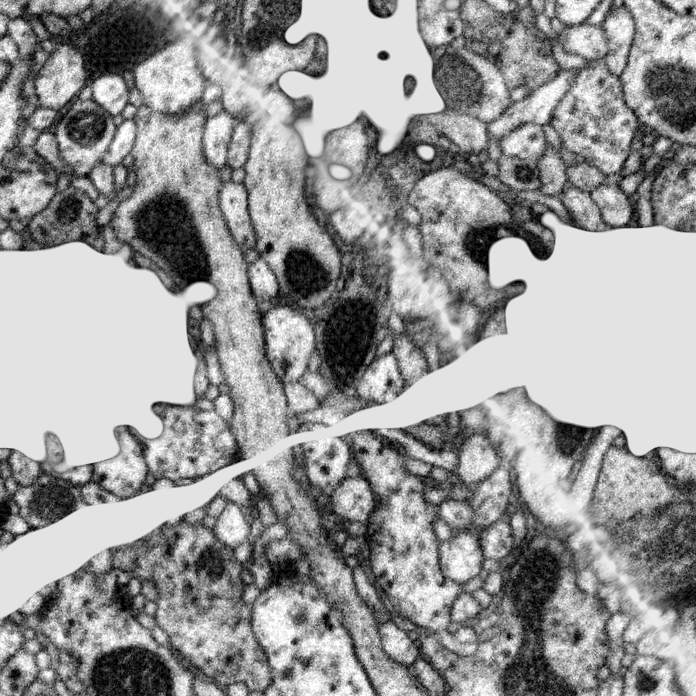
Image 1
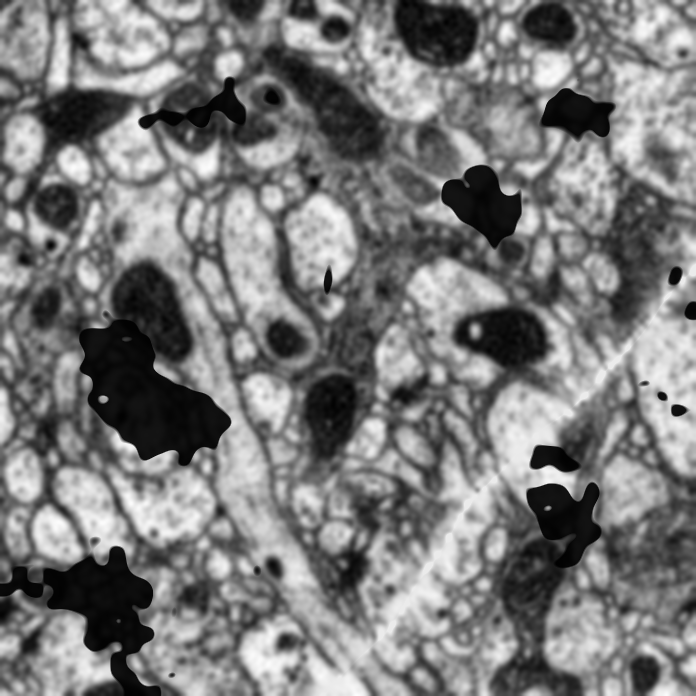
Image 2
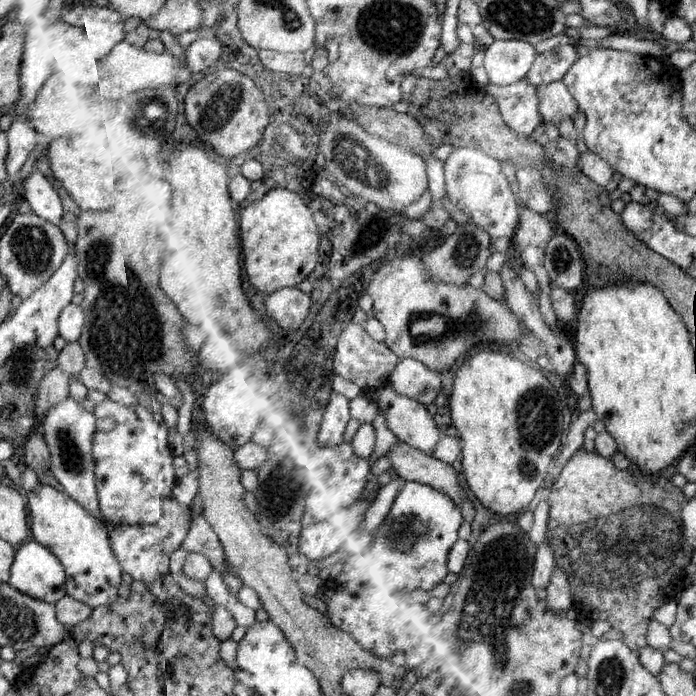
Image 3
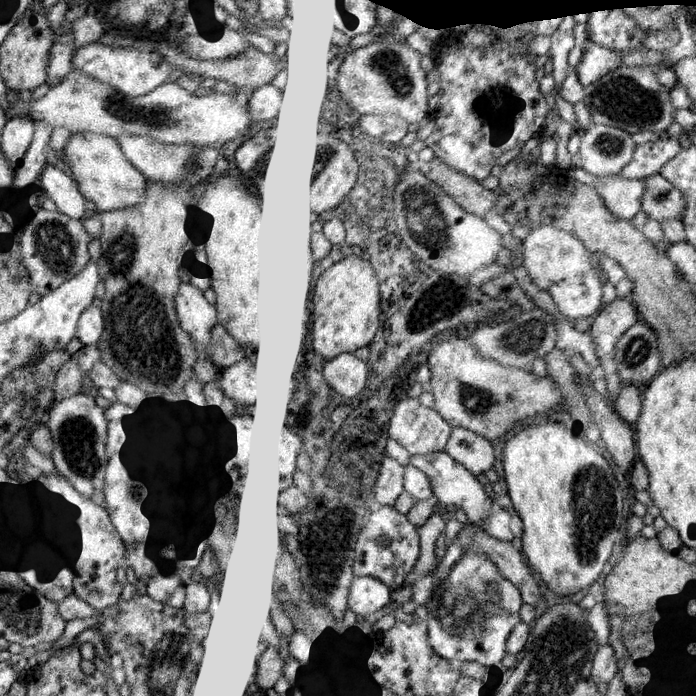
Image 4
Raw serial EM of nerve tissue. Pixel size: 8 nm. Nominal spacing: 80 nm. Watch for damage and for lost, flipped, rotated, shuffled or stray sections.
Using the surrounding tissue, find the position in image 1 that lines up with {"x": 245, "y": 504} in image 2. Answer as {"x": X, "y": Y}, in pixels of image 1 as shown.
{"x": 259, "y": 444}

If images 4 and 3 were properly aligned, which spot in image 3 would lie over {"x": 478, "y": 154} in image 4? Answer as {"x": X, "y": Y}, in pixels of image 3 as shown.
{"x": 379, "y": 77}

